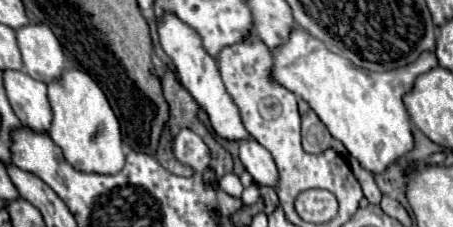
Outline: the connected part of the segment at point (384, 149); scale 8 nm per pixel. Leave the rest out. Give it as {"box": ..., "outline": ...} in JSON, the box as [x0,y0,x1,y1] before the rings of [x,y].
{"box":[273,28,437,174],"outline":[[[297,28],[291,32],[285,44],[273,50],[273,58],[273,78],[295,96],[303,98],[327,126],[331,136],[337,138],[347,148],[347,152],[357,158],[359,164],[371,174],[383,174],[389,164],[413,150],[415,138],[403,96],[413,90],[417,76],[437,66],[437,56],[433,52],[423,52],[413,64],[405,68],[369,72],[357,68],[345,56],[327,50],[321,40]]]}

